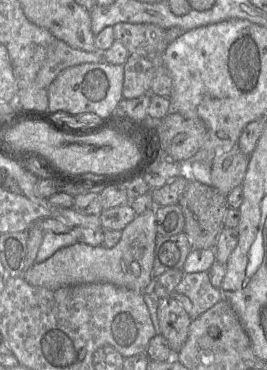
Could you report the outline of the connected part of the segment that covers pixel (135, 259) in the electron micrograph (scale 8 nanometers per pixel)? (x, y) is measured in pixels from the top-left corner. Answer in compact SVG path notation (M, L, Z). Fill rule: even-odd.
M156 208L137 215L121 231L119 242L112 248L103 245L75 244L57 250L42 263L27 269L23 278L30 285L56 290L66 286L90 283L110 283L136 292L142 292L153 284L152 268L157 237Z

